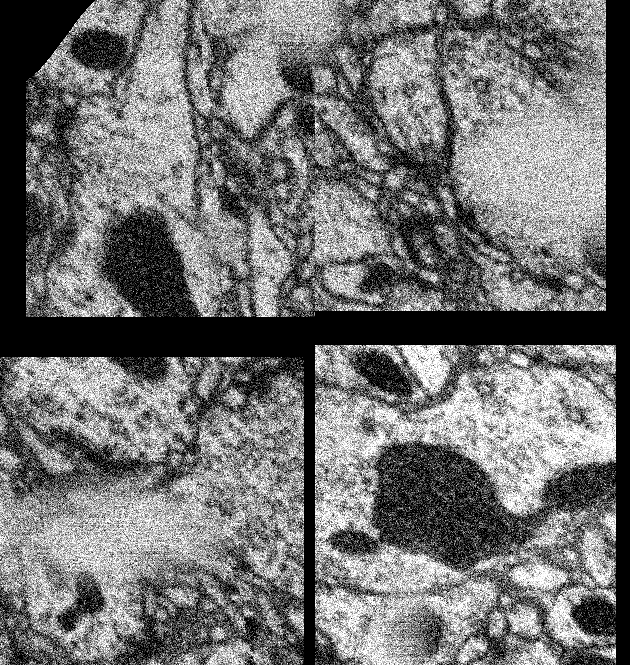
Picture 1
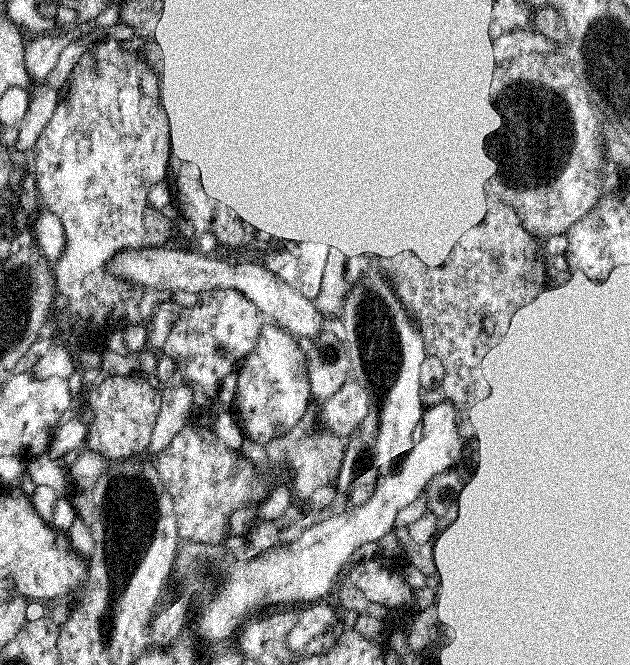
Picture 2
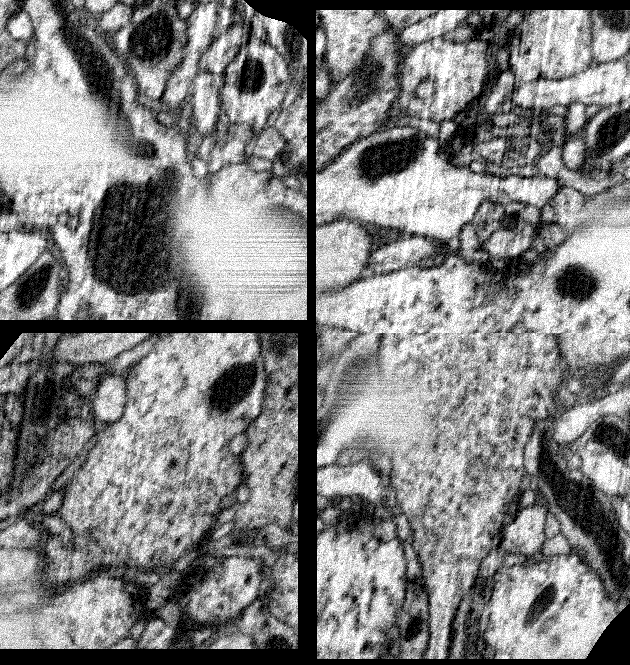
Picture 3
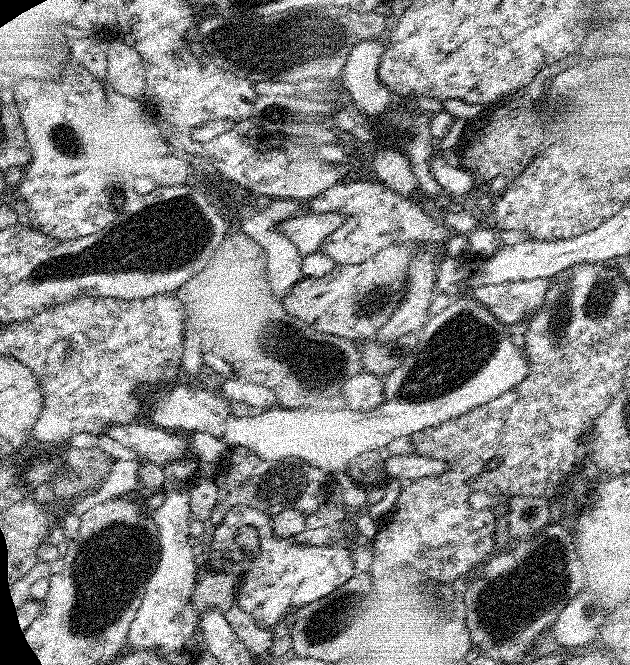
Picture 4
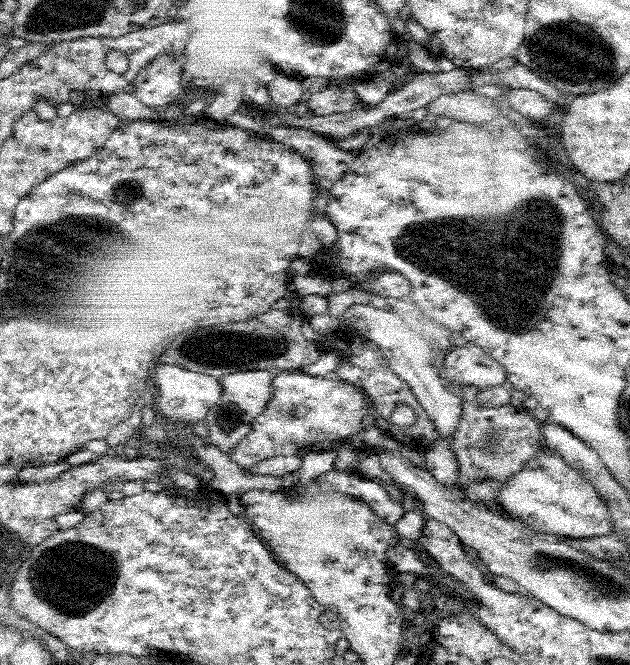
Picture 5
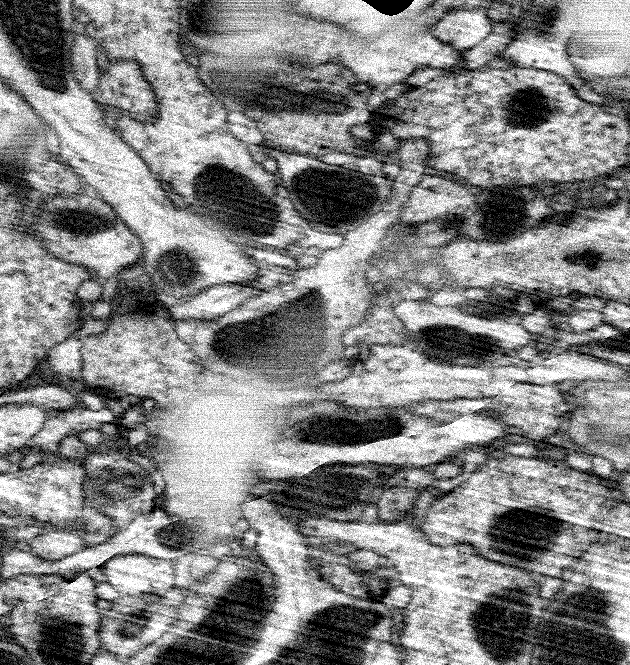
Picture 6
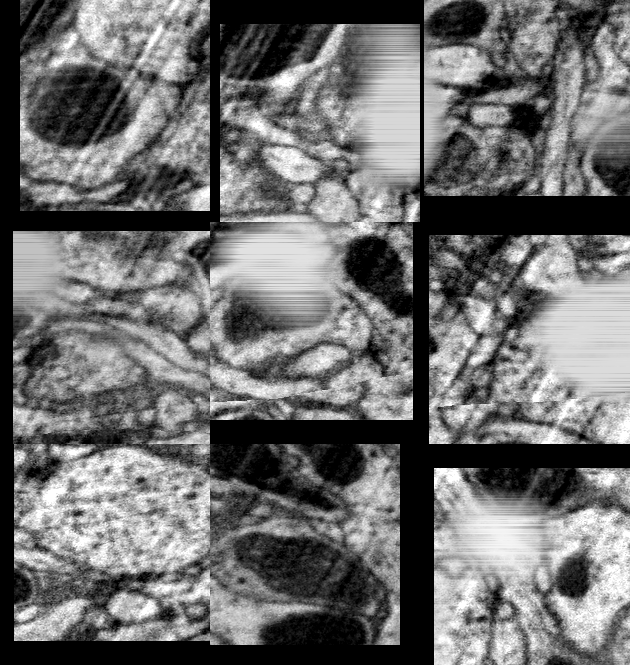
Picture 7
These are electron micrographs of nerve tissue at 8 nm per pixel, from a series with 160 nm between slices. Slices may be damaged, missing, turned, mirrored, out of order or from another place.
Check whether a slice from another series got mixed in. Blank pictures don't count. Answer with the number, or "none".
none

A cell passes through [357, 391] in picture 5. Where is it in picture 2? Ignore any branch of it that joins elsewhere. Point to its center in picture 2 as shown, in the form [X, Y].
[273, 391]

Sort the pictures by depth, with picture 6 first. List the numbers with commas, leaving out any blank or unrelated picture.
6, 7, 4, 2, 3, 1, 5

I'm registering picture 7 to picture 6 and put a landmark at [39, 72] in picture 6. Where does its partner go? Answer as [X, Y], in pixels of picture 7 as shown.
[556, 629]

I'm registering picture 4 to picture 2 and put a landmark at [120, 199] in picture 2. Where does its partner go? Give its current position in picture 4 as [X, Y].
[432, 80]

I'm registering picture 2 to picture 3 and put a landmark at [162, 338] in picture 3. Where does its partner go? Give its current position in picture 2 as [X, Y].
[45, 136]

